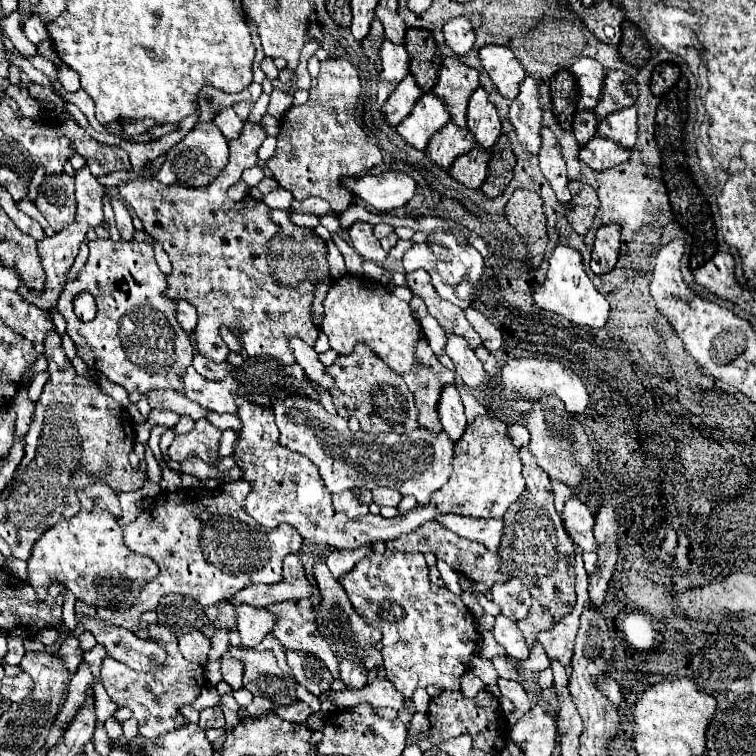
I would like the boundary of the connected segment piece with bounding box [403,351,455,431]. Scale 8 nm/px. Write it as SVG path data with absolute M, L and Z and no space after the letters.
M415 351L413 371L403 375L409 391L415 397L415 407L419 411L419 425L429 431L441 431L439 417L435 415L435 403L439 401L439 387L443 383L453 383L455 377L447 371L433 351Z

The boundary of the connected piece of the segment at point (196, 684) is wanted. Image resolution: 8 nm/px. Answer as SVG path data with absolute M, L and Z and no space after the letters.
M149 625L149 639L161 645L169 645L165 647L167 649L165 663L157 671L133 671L123 663L115 663L115 659L105 657L103 685L117 707L129 707L133 711L133 717L139 721L139 733L147 737L155 737L189 725L189 721L181 715L179 709L191 705L199 697L205 683L205 671L197 663L187 663L183 655L179 655L177 635L167 627Z

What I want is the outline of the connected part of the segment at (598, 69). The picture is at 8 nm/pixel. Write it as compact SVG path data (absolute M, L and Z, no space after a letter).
M583 57L573 67L571 73L575 77L577 85L577 111L591 111L595 109L595 103L599 103L599 95L603 89L605 71L599 61Z

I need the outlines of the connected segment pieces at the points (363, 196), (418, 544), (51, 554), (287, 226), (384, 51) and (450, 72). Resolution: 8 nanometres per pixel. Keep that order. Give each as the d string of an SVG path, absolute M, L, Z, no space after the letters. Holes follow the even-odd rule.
M405 173L343 177L341 185L377 213L389 213L403 207L415 193L415 181Z
M423 523L417 531L405 535L405 537L397 537L393 541L387 541L387 547L389 549L397 549L397 551L421 551L421 553L427 553L431 551L437 559L445 561L449 567L453 567L457 573L469 577L471 581L477 581L477 583L485 583L489 589L495 585L495 583L501 583L505 581L505 577L499 573L499 557L491 551L487 551L481 543L475 543L475 541L467 541L467 539L461 539L457 537L455 533L447 531L445 527L439 527L439 523Z
M93 507L91 511L81 509L77 515L73 515L71 519L59 521L57 525L53 525L49 531L45 531L37 543L33 545L31 557L27 561L27 579L29 585L35 589L37 597L43 601L47 595L47 589L51 585L51 579L57 579L61 583L65 583L69 587L69 591L83 603L91 605L91 607L111 607L111 609L119 609L119 607L129 607L131 599L135 599L135 595L139 595L139 591L159 573L157 563L149 557L143 557L139 553L133 553L127 549L127 545L123 543L123 525L119 523L119 519L111 517L107 511Z
M245 123L239 139L229 141L227 167L211 185L201 189L189 189L177 183L163 185L153 177L141 177L119 187L125 203L131 205L135 215L143 221L143 229L165 247L171 259L171 273L165 275L167 289L163 295L195 305L199 315L195 349L215 363L226 361L227 356L222 355L229 353L219 336L221 325L227 329L241 327L241 341L249 357L271 355L287 365L295 363L291 351L287 351L287 339L291 335L299 335L307 345L315 345L319 335L319 327L311 319L311 301L313 283L330 278L325 241L307 227L293 225L287 211L271 211L263 201L253 197L235 203L225 195L227 175L241 175L243 169L253 167L263 141L265 131L259 125ZM269 239L293 239L303 245L313 259L307 271L316 271L316 280L311 283L309 272L293 272L293 284L297 287L279 283L269 267Z
M383 41L379 49L379 57L383 63L383 71L379 77L377 87L377 103L383 105L387 97L393 93L393 89L409 75L407 73L407 51L403 45L395 45L391 41Z
M447 57L443 61L435 87L431 89L431 95L437 95L447 103L451 121L457 127L465 127L467 103L477 87L479 87L479 73L463 65L461 61Z

